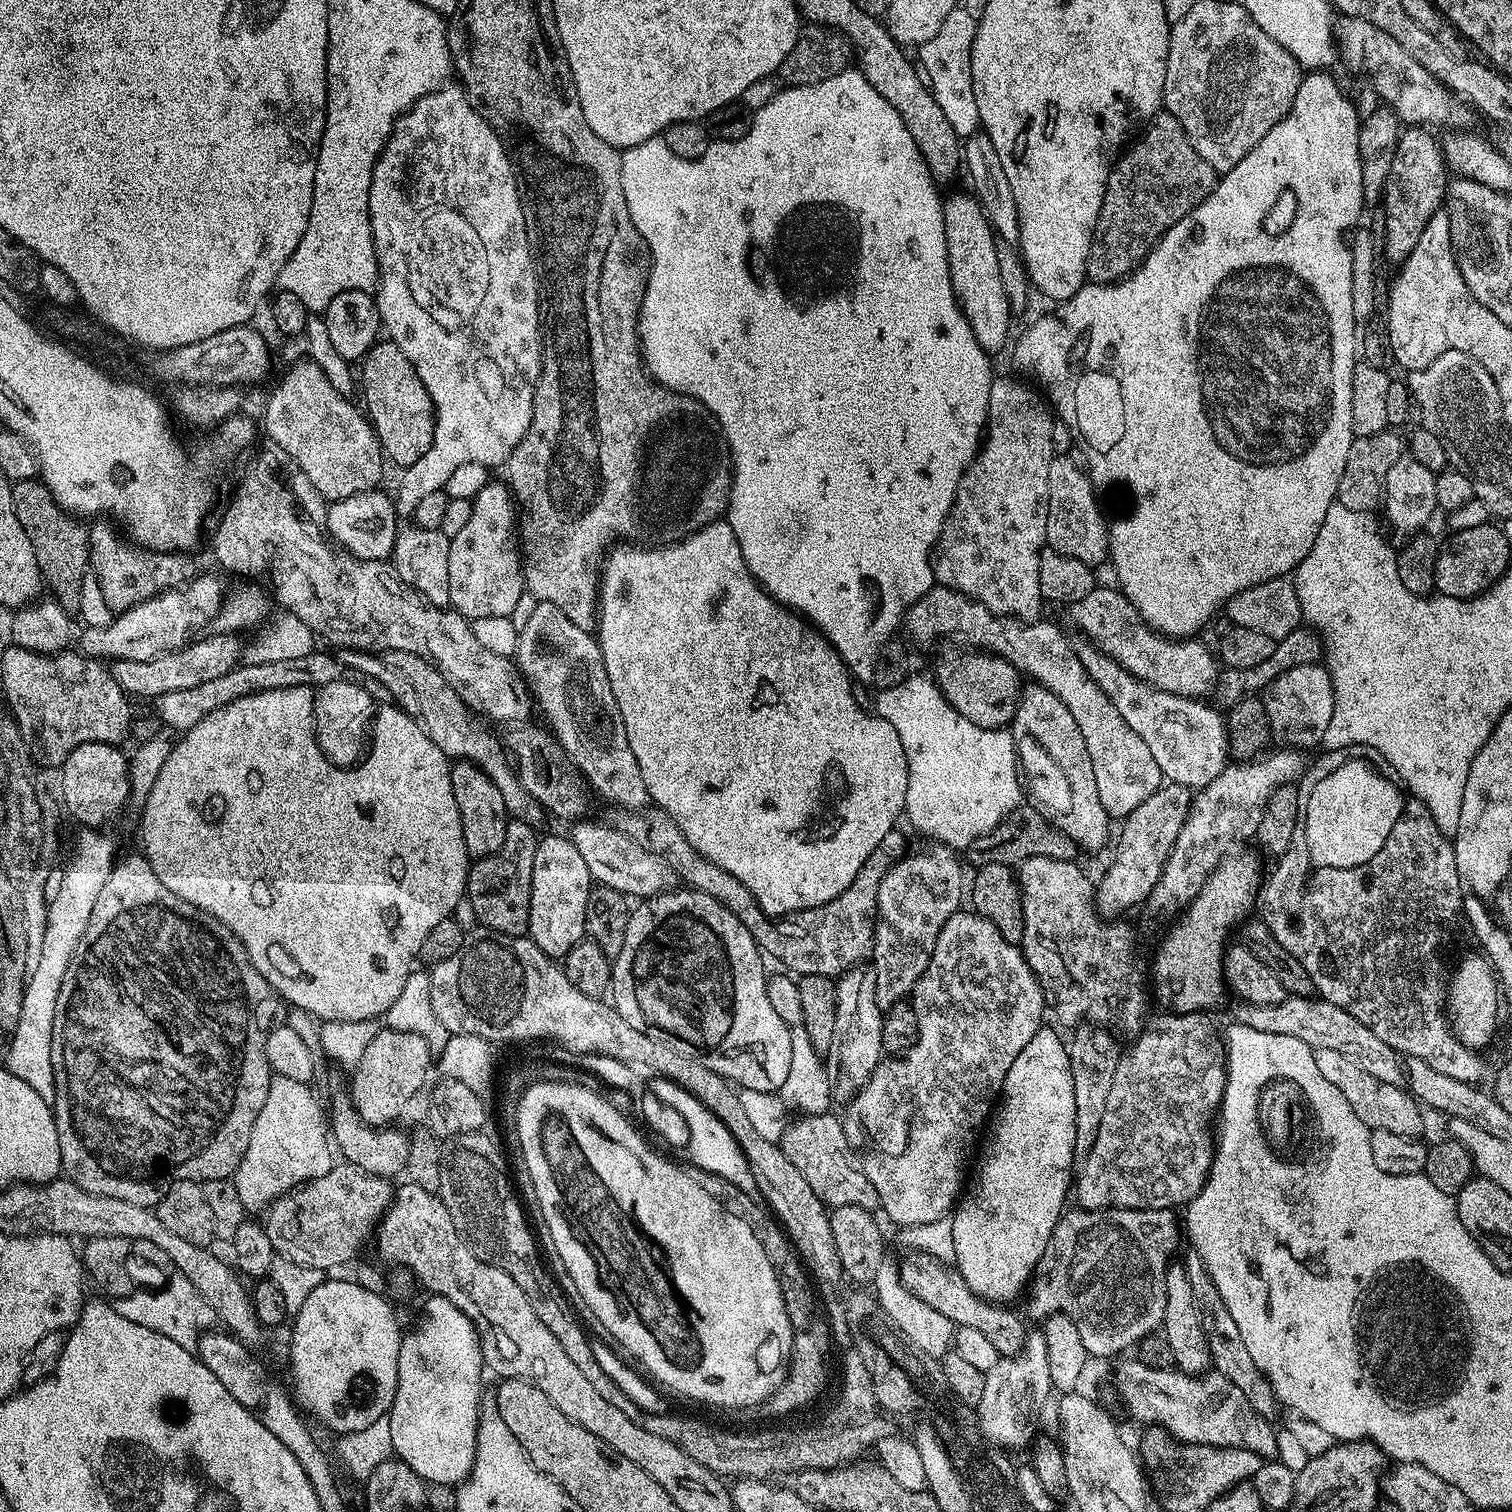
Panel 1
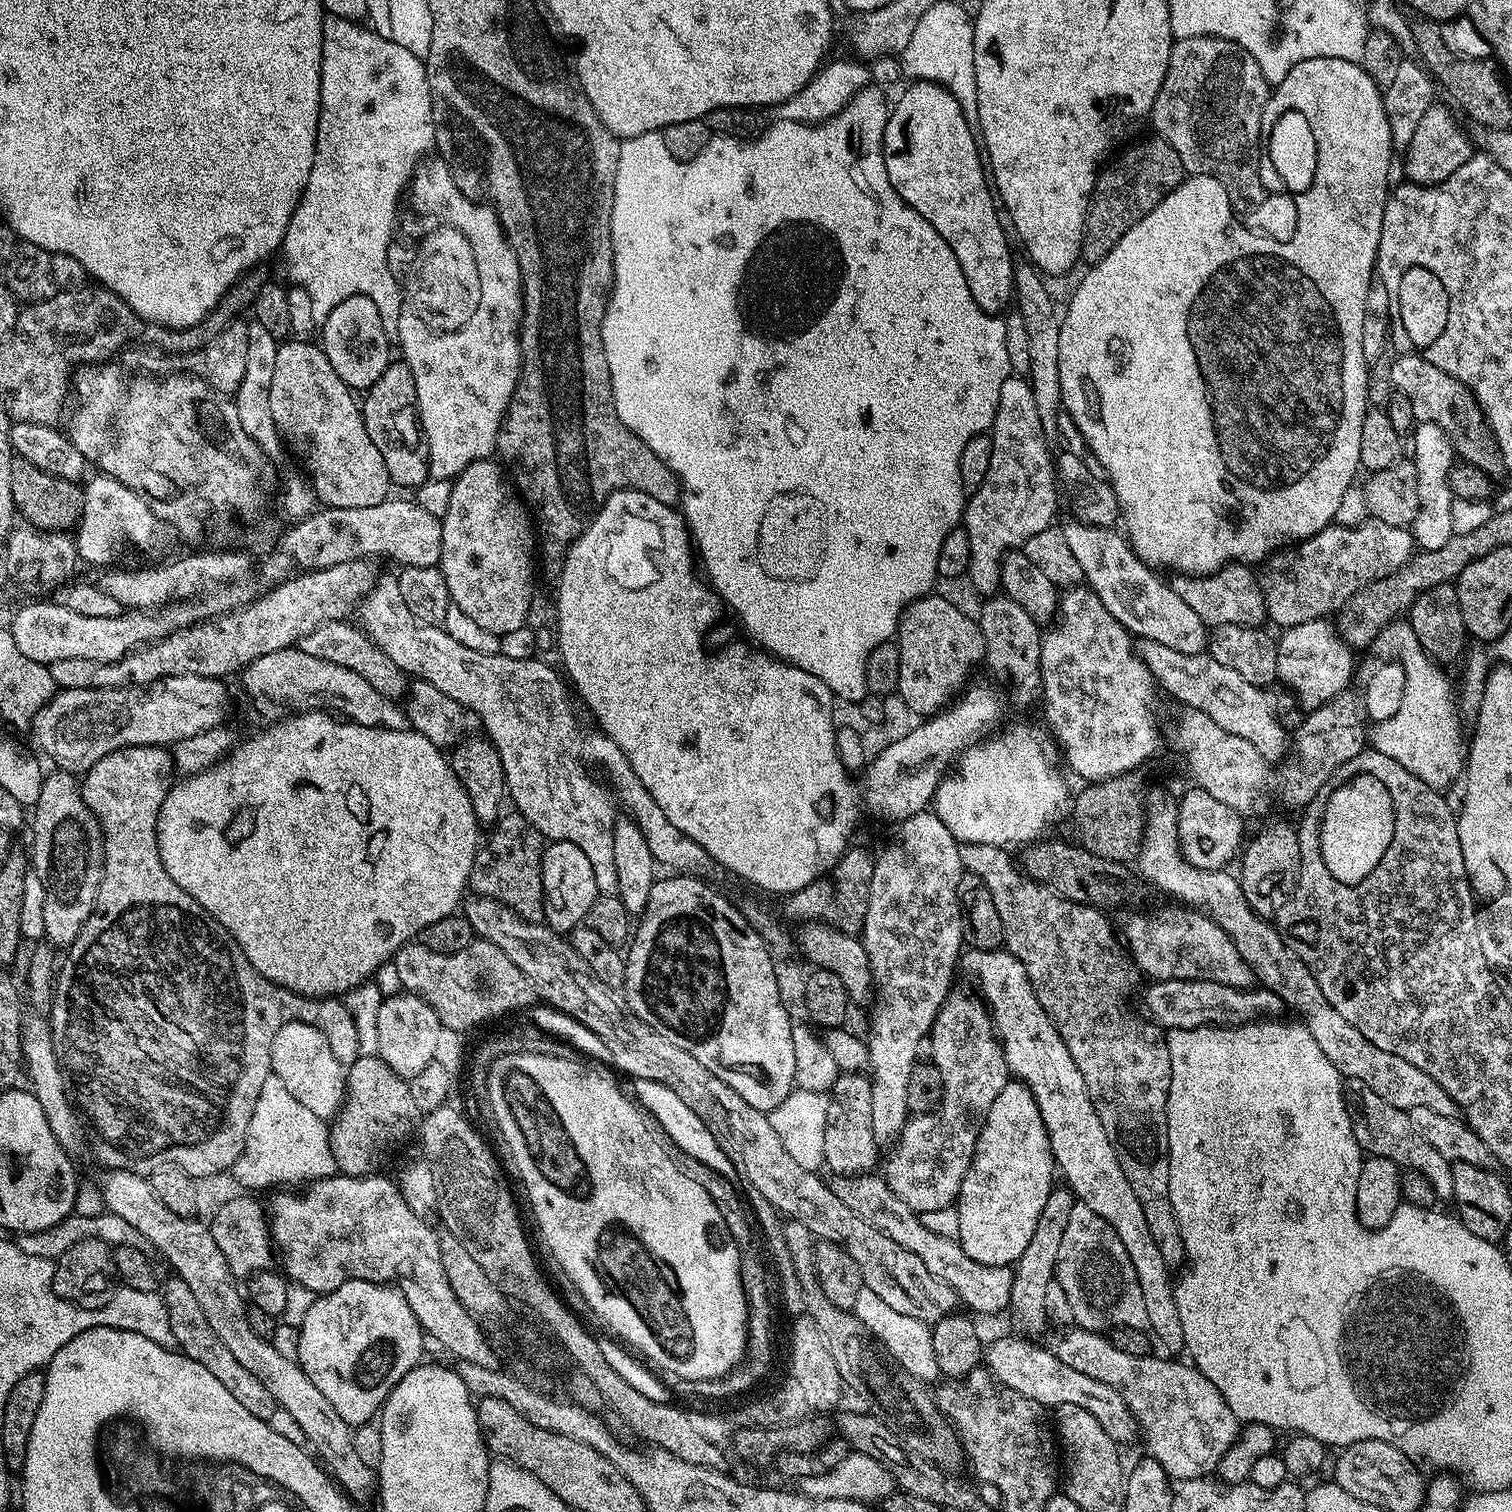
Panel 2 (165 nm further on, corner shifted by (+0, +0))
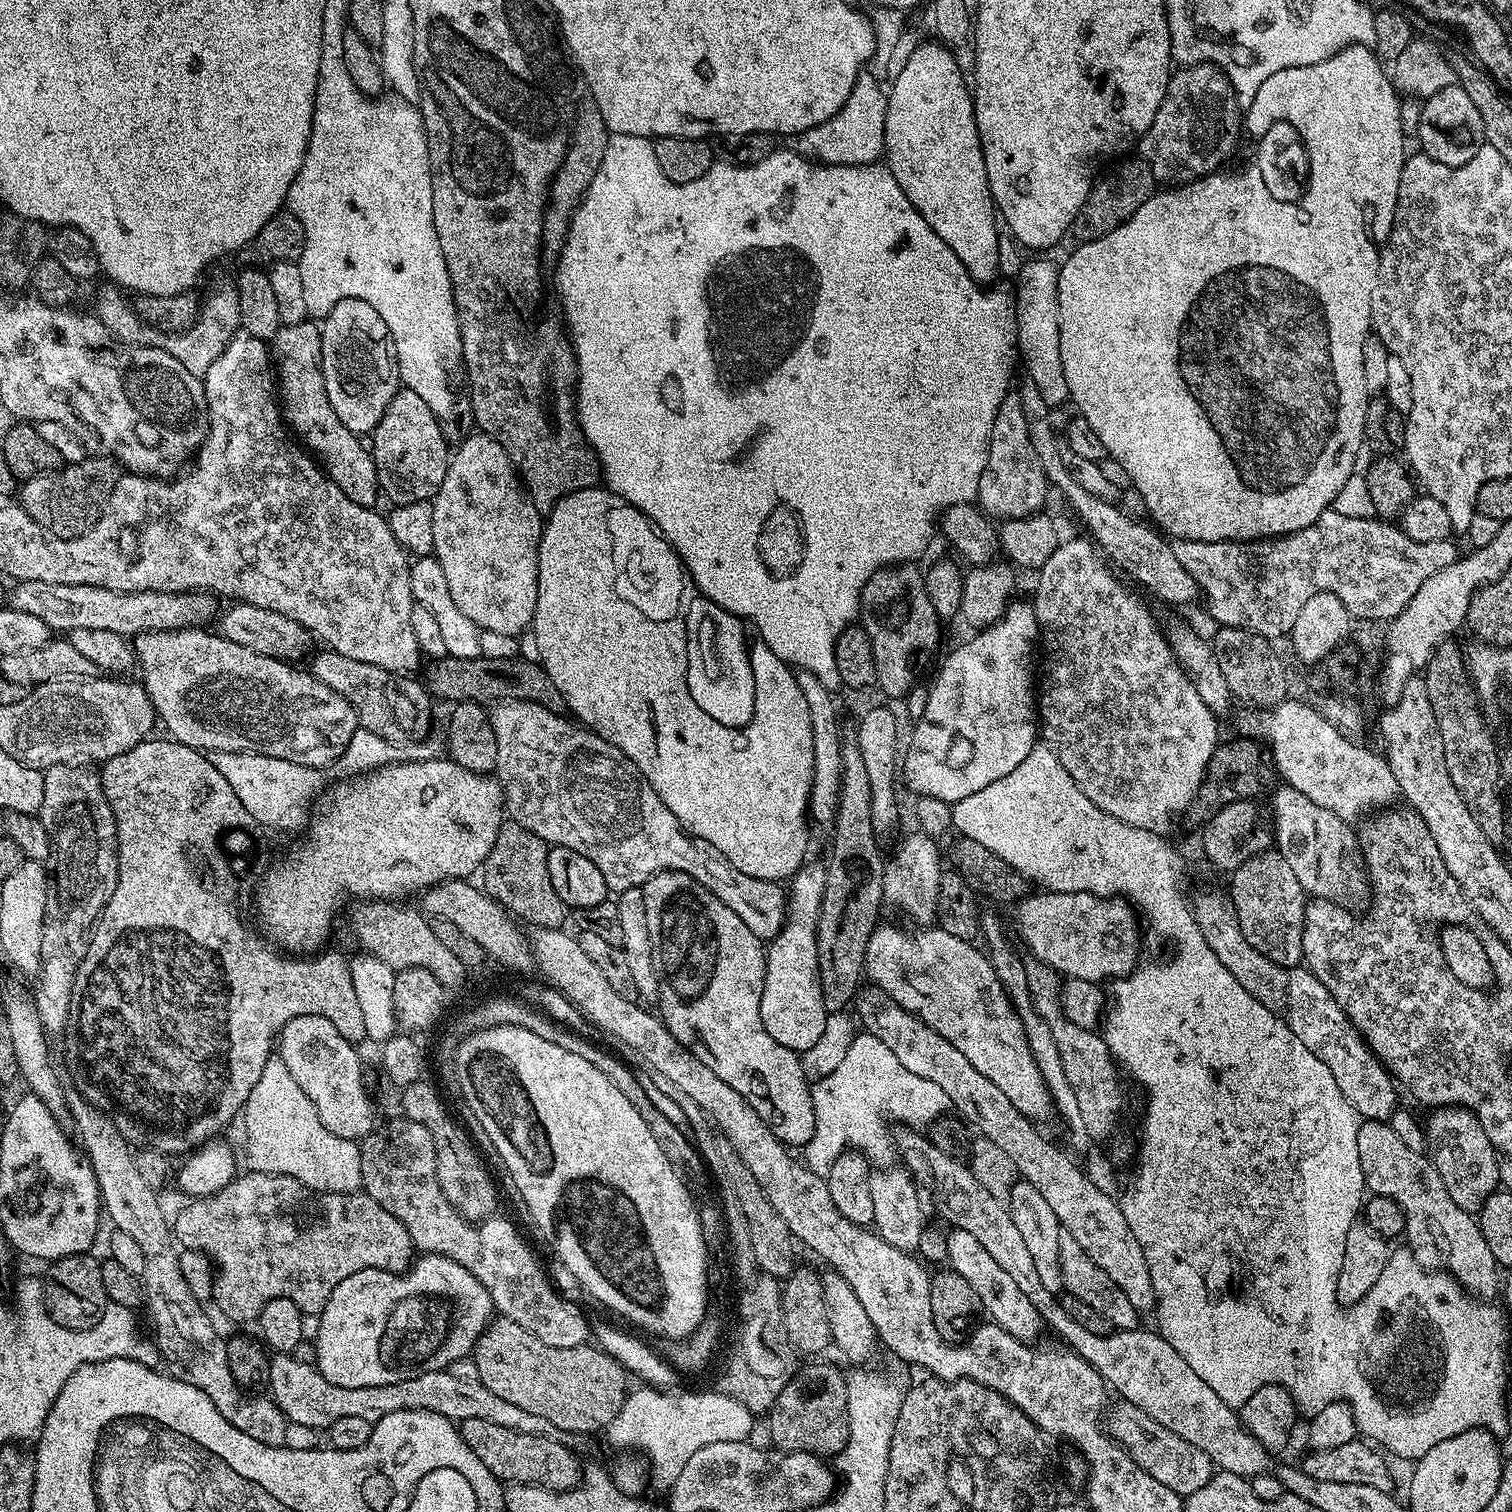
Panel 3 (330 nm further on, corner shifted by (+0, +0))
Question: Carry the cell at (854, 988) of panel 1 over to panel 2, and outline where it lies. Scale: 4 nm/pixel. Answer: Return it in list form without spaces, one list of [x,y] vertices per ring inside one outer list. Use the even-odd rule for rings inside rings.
[[[845,1072],[830,1089],[831,1108],[824,1131],[824,1163],[837,1176],[859,1176],[873,1171],[878,1145],[874,1138],[872,1084],[867,1075]]]

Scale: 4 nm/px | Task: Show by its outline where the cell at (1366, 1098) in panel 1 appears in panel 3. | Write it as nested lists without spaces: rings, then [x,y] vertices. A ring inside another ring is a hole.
[[[1364,1120],[1358,1130],[1358,1162],[1362,1162],[1365,1189],[1371,1195],[1398,1202],[1404,1215],[1404,1232],[1409,1240],[1407,1243],[1421,1264],[1439,1266],[1449,1276],[1453,1276],[1469,1293],[1479,1294],[1484,1298],[1495,1297],[1492,1296],[1495,1292],[1497,1295],[1502,1280],[1500,1276],[1496,1277],[1498,1265],[1494,1254],[1490,1254],[1490,1246],[1486,1246],[1486,1238],[1482,1238],[1479,1219],[1473,1213],[1462,1210],[1462,1206],[1458,1206],[1454,1198],[1450,1198],[1450,1190],[1446,1190],[1446,1182],[1442,1182],[1438,1170],[1423,1151],[1415,1152],[1408,1149],[1406,1143],[1402,1142],[1392,1129],[1391,1123],[1383,1120]]]

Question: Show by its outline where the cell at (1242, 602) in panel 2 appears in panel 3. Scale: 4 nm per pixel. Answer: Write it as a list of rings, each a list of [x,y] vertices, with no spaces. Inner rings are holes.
[[[1028,378],[1023,382],[1024,385],[1018,389],[1018,395],[1022,402],[1022,414],[1026,414],[1026,430],[1030,430],[1030,442],[1038,454],[1038,462],[1042,462],[1042,470],[1049,485],[1055,491],[1057,488],[1068,499],[1069,506],[1080,515],[1081,522],[1092,531],[1091,539],[1099,549],[1106,553],[1111,561],[1117,560],[1120,563],[1121,573],[1129,572],[1141,584],[1139,585],[1141,589],[1149,588],[1158,599],[1165,600],[1168,604],[1188,604],[1195,596],[1197,599],[1196,579],[1182,566],[1182,562],[1178,562],[1175,547],[1155,527],[1127,516],[1119,508],[1121,506],[1119,503],[1094,498],[1090,490],[1082,490],[1082,486],[1078,486],[1078,482],[1060,457],[1061,441],[1058,439],[1058,432],[1052,429],[1052,420],[1048,417],[1049,406],[1042,399],[1034,381]]]

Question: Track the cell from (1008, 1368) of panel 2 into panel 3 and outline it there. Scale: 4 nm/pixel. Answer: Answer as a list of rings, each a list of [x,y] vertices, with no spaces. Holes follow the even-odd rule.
[[[1125,1402],[1118,1404],[1116,1409],[1111,1409],[1106,1431],[1126,1450],[1126,1454],[1130,1454],[1130,1458],[1134,1458],[1134,1462],[1138,1462],[1138,1466],[1142,1466],[1142,1470],[1146,1470],[1146,1474],[1150,1474],[1150,1478],[1158,1478],[1162,1486],[1170,1486],[1170,1490],[1174,1490],[1174,1494],[1181,1498],[1194,1494],[1194,1490],[1202,1490],[1202,1486],[1210,1482],[1214,1475],[1214,1465],[1205,1451],[1198,1450],[1197,1446],[1192,1446],[1186,1439],[1150,1418],[1138,1406]]]

